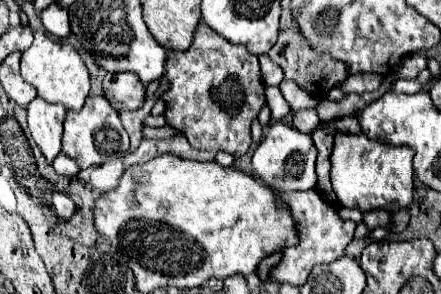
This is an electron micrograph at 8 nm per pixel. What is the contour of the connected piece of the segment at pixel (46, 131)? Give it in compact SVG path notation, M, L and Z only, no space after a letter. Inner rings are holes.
M39 96L27 106L27 122L31 136L41 148L47 162L53 162L53 158L61 152L61 132L65 114L67 110L61 104L45 102Z

